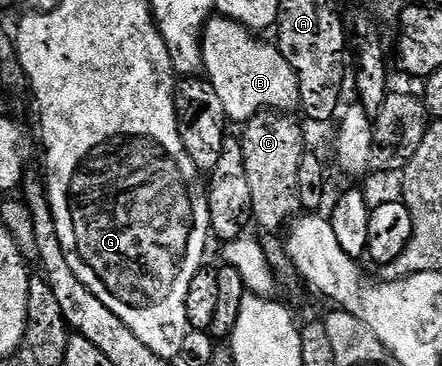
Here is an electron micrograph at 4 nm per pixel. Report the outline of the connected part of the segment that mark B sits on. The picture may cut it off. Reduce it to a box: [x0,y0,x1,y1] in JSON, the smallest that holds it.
[203,17,299,125]

